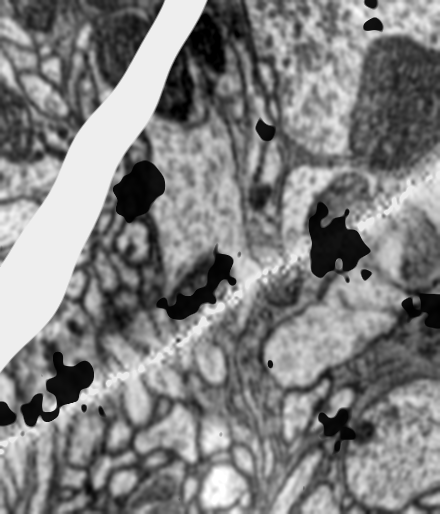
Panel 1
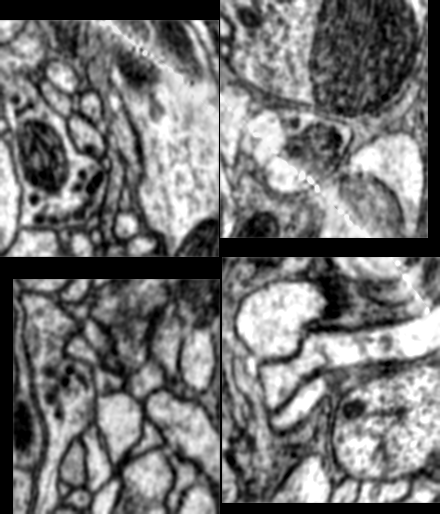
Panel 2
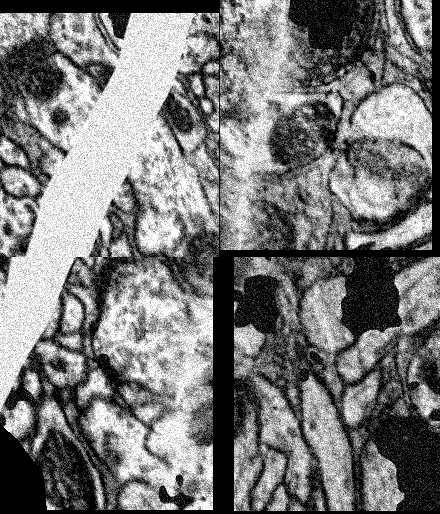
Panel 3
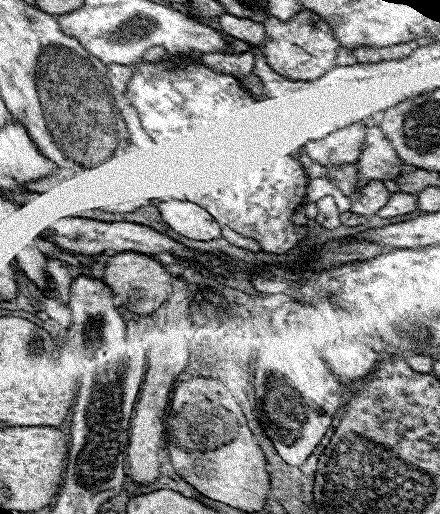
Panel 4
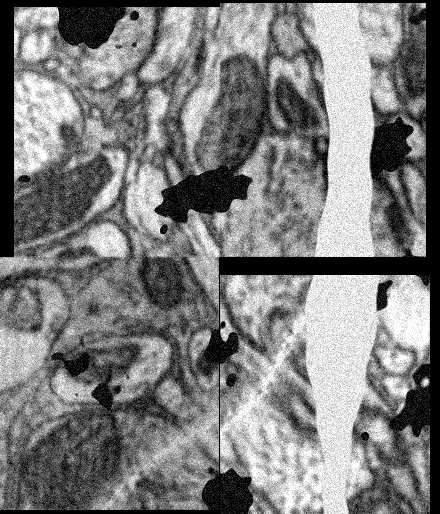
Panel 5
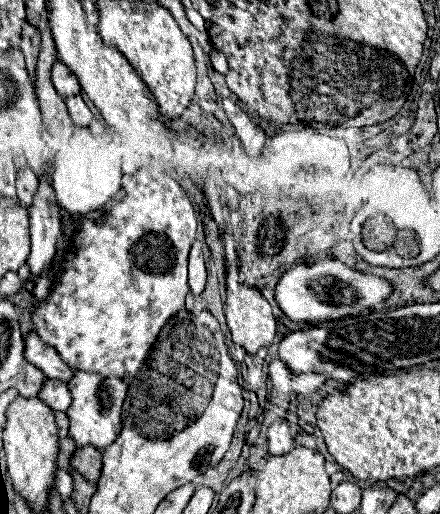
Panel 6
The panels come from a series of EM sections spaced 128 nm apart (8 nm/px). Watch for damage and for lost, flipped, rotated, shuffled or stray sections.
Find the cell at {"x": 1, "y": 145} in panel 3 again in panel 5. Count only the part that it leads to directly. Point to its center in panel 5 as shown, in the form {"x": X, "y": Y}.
{"x": 398, "y": 389}

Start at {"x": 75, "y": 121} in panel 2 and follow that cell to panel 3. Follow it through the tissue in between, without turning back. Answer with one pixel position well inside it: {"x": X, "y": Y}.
{"x": 20, "y": 182}

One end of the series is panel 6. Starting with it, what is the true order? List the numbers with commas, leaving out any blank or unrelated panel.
6, 5, 4, 3, 2, 1

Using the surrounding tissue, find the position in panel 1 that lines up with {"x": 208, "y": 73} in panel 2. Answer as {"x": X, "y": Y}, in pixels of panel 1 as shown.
{"x": 243, "y": 86}

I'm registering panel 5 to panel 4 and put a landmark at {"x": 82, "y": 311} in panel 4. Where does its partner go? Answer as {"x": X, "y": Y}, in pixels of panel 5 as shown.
{"x": 107, "y": 154}

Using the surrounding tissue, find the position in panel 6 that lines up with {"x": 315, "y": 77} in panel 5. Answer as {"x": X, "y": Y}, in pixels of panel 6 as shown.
{"x": 63, "y": 411}

